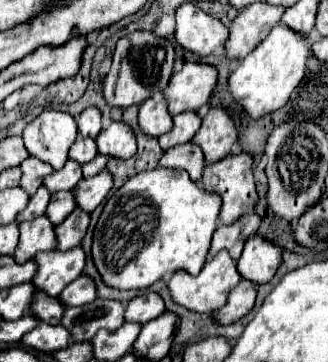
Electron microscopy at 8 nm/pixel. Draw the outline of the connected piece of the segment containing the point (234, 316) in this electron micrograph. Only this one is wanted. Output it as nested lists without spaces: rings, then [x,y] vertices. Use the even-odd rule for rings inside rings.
[[[240,281],[228,295],[228,301],[222,309],[218,309],[216,313],[212,313],[212,317],[216,319],[216,323],[220,325],[230,325],[234,321],[238,321],[240,317],[244,317],[256,299],[256,285],[248,283],[248,281]]]

